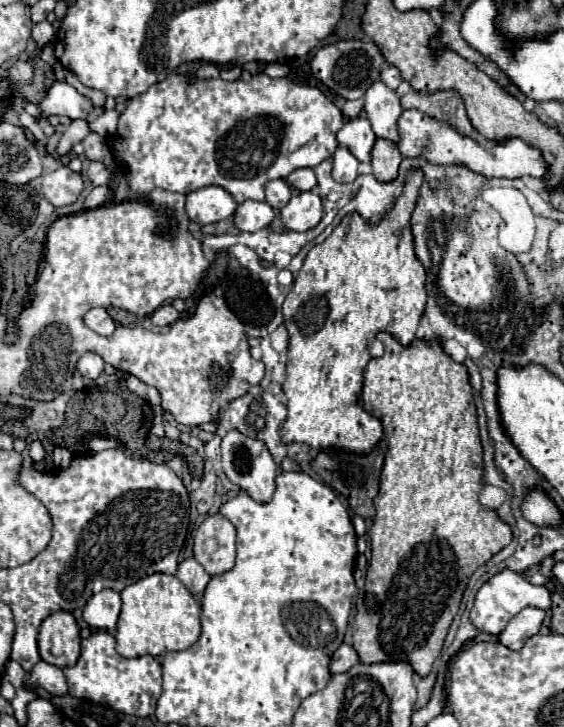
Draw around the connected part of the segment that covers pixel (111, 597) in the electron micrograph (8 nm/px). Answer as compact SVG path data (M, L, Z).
M113 589L99 591L89 599L89 603L83 609L83 619L95 627L95 629L105 629L111 635L115 633L115 623L121 611L121 597Z

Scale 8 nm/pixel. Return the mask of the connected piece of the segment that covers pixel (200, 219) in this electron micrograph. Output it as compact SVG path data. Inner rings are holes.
M201 187L197 191L191 191L185 199L185 213L191 221L199 225L217 223L221 219L227 219L233 215L237 203L223 187Z

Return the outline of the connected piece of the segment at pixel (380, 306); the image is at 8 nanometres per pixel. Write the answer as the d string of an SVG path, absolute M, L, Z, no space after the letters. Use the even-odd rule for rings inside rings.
M413 169L411 179L407 179L403 187L403 193L395 199L395 205L381 217L379 223L371 223L359 213L349 213L323 243L309 249L303 267L293 283L293 289L283 303L283 317L289 331L287 379L283 383L289 415L281 429L285 443L307 443L317 451L335 447L355 453L369 453L381 439L381 421L365 415L361 403L363 369L371 359L369 345L379 331L393 333L399 343L409 345L415 339L419 319L425 311L427 275L415 255L411 233L411 213L421 185L423 171Z

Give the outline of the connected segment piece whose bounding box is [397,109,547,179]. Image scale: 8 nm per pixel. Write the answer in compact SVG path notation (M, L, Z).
M405 109L401 113L401 119L397 121L397 127L401 131L401 139L397 143L399 151L403 157L417 157L417 155L425 155L427 161L435 163L435 165L467 165L469 169L487 175L487 177L523 177L523 175L531 175L531 177L545 177L547 175L547 163L543 161L541 153L533 147L529 147L527 143L523 143L521 139L509 139L505 143L495 143L493 145L493 153L489 153L487 149L483 149L483 145L479 145L475 139L463 137L459 135L451 125L435 121L431 117L427 117L425 113L417 111L417 109Z

